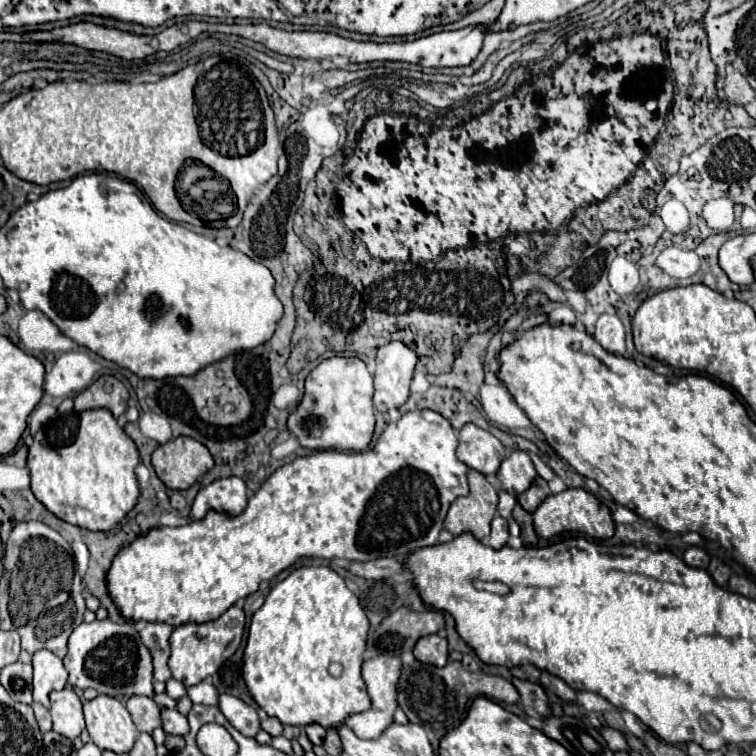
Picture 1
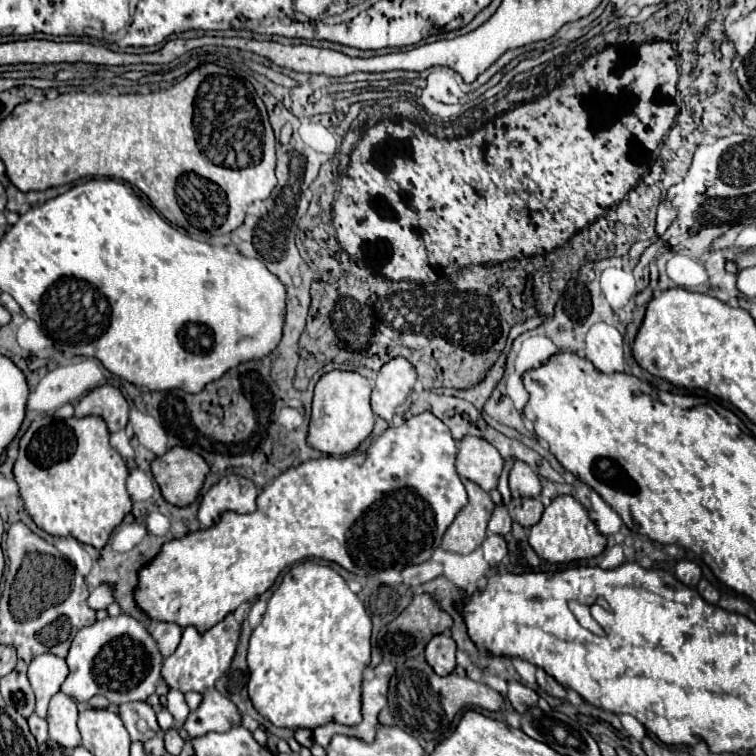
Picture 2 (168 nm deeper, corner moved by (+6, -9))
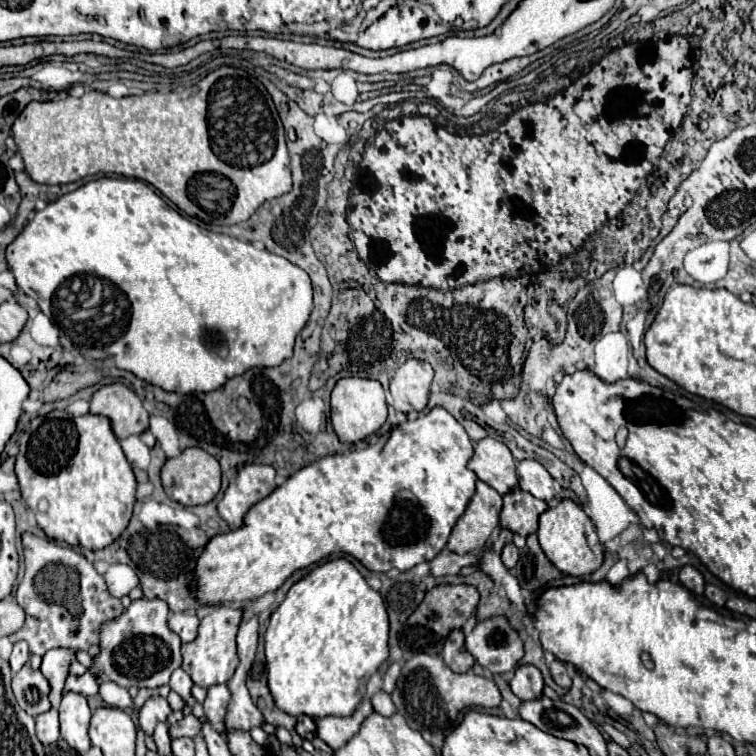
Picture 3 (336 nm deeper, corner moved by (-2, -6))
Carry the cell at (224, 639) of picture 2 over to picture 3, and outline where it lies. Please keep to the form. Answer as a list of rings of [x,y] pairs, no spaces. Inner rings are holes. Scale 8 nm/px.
[[[219,604],[209,616],[205,616],[201,620],[197,638],[193,642],[181,646],[181,654],[183,654],[181,668],[191,676],[191,680],[197,686],[209,688],[213,684],[225,684],[233,676],[233,672],[235,672],[235,668],[239,664],[235,636],[237,636],[241,618],[243,618],[241,608],[231,608],[231,606]]]

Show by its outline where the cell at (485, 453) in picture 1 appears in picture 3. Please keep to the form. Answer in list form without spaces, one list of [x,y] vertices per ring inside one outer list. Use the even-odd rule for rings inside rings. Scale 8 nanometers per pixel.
[[[485,436],[475,442],[475,452],[467,468],[473,470],[479,480],[495,488],[499,494],[507,494],[517,488],[515,458],[511,456],[509,448],[495,438]]]

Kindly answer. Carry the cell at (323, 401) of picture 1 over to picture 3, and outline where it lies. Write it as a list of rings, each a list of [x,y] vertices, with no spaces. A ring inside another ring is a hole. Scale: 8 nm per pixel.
[[[347,376],[337,380],[331,392],[331,424],[341,442],[355,444],[377,432],[385,420],[387,420],[387,402],[383,386],[377,380],[357,378],[357,376]]]

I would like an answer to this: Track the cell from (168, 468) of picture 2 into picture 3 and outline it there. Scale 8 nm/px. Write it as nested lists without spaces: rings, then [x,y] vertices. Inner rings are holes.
[[[185,448],[179,456],[167,458],[161,468],[161,482],[167,496],[183,506],[199,506],[213,500],[221,486],[221,468],[219,462],[201,448]]]

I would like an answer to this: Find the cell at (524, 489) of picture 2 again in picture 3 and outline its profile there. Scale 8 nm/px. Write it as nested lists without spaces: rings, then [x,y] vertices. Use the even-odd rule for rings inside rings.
[[[521,460],[517,464],[517,478],[519,488],[533,494],[535,498],[545,502],[555,498],[555,480],[537,460]]]

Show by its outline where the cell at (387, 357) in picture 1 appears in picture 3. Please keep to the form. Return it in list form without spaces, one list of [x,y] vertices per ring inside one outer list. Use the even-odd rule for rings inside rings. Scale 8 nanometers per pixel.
[[[407,360],[391,378],[391,406],[399,412],[425,410],[429,398],[429,386],[433,380],[433,368],[425,360]]]

